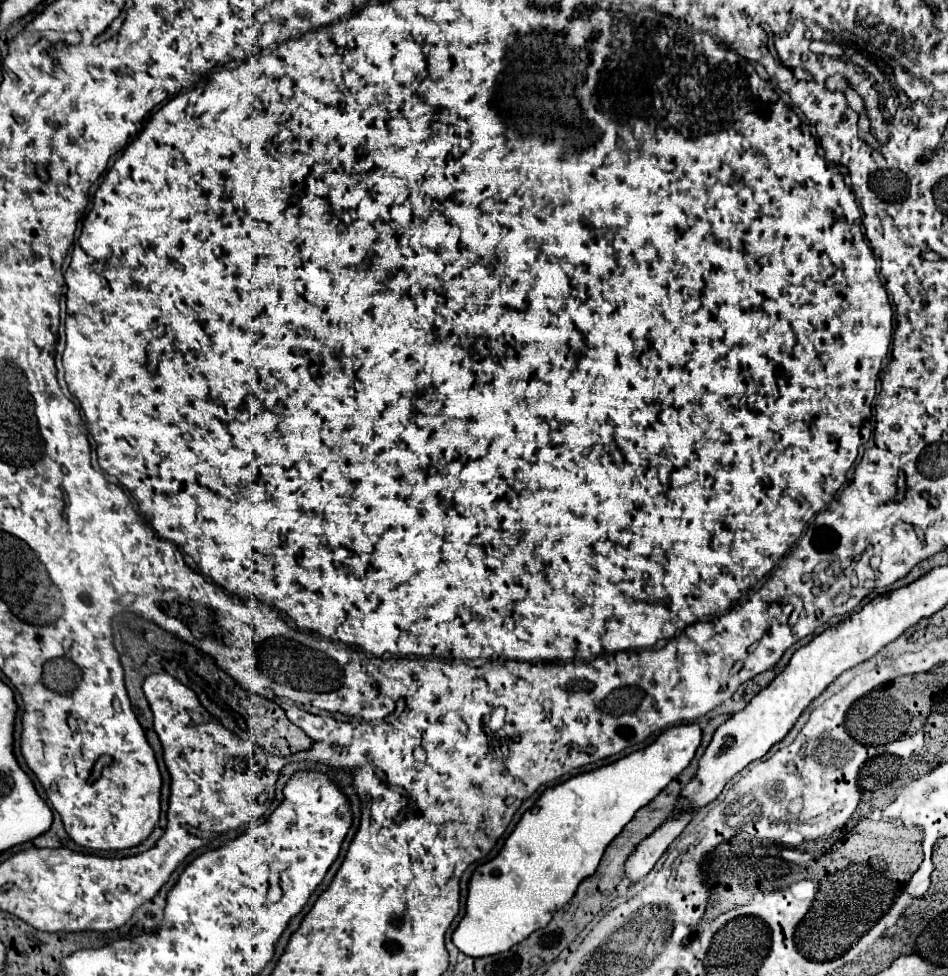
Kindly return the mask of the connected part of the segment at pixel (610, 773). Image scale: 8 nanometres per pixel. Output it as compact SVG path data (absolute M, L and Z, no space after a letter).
M680 724L664 730L650 746L636 750L612 764L596 768L592 772L578 774L554 788L548 788L538 802L522 816L514 832L506 838L506 848L500 854L478 866L468 884L466 916L452 934L454 946L472 958L492 956L506 952L514 944L528 938L534 930L544 928L556 910L560 910L576 892L580 880L592 876L606 850L606 846L622 832L622 828L634 818L634 814L658 796L662 788L670 784L694 758L696 748L702 742L702 730L698 724Z

